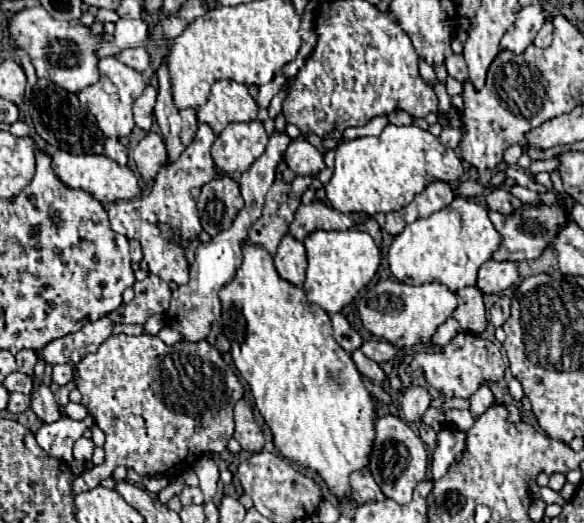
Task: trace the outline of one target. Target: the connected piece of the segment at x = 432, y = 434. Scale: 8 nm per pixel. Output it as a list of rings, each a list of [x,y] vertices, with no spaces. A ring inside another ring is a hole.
[[[422,424],[419,428],[419,434],[423,442],[429,446],[429,450],[433,452],[437,445],[436,432],[430,426]]]

